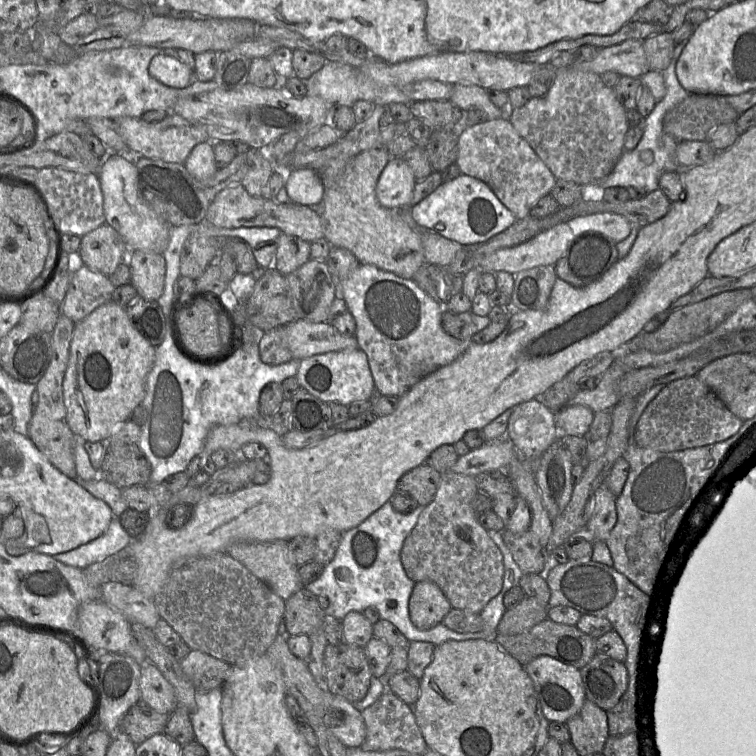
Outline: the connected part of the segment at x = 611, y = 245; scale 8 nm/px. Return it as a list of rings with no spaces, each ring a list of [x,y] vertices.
[[[598,231],[579,234],[556,262],[557,277],[579,288],[591,284],[619,259],[616,244]]]

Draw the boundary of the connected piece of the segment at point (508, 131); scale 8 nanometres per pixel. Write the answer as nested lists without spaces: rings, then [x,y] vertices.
[[[506,117],[467,124],[458,131],[458,153],[456,163],[461,173],[475,177],[488,184],[500,201],[512,211],[517,219],[530,216],[531,208],[545,195],[551,193],[557,178],[537,155],[529,143],[516,131]]]

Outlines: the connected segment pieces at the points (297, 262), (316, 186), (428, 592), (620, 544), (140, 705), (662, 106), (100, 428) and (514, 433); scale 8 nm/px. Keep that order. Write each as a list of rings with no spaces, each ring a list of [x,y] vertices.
[[[281,233],[276,242],[277,252],[273,267],[283,275],[294,272],[311,259],[310,242],[287,233]]]
[[[290,168],[285,174],[284,187],[290,201],[306,206],[316,206],[321,202],[325,187],[318,171]]]
[[[417,582],[409,599],[409,617],[420,630],[429,630],[442,623],[452,606],[441,588],[434,582]]]
[[[734,434],[713,444],[672,452],[630,443],[624,454],[629,463],[629,474],[615,502],[617,522],[605,543],[611,552],[613,567],[647,595],[652,593],[656,574],[682,516],[728,448],[740,436]]]
[[[140,699],[136,704],[130,707],[122,717],[118,733],[124,733],[134,742],[135,745],[139,745],[154,734],[164,733],[169,715],[170,714],[162,714],[155,711]]]
[[[687,41],[676,44],[667,68],[662,71],[667,93],[665,97],[658,101],[653,111],[644,119],[645,128],[643,136],[631,151],[624,151],[612,172],[601,182],[597,190],[591,190],[593,199],[602,200],[603,190],[609,187],[634,187],[638,190],[652,192],[659,189],[659,178],[667,171],[682,171],[677,159],[676,148],[678,141],[667,134],[663,129],[663,119],[666,113],[674,106],[682,102],[690,93],[680,84],[676,75],[676,63]]]
[[[109,301],[76,323],[70,358],[63,381],[67,422],[75,435],[89,442],[107,442],[116,429],[128,421],[146,396],[146,380],[155,363],[156,347],[131,323],[126,308]]]
[[[537,398],[520,403],[512,410],[506,438],[524,458],[536,458],[560,439],[556,414]]]

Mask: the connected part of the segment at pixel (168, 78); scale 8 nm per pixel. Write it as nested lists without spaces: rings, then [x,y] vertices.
[[[167,54],[155,55],[149,63],[148,71],[158,82],[174,88],[185,88],[195,78],[194,70]]]

